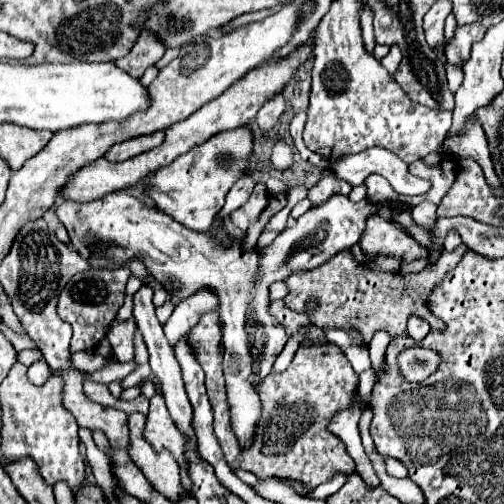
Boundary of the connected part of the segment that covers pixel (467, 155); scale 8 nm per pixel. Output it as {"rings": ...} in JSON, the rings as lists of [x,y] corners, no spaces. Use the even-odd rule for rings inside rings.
{"rings":[[[473,121],[473,125],[469,125],[469,129],[465,129],[465,133],[461,133],[461,137],[445,139],[443,152],[453,155],[458,160],[473,159],[473,161],[477,161],[483,167],[487,183],[497,191],[499,179],[493,171],[489,149],[487,149],[487,139],[485,139],[485,133],[483,133],[483,127],[479,121]]]}

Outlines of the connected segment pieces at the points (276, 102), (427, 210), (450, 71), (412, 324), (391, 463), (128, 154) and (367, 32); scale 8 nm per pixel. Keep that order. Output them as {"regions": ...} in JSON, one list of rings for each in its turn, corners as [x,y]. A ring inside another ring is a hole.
{"regions":[[[[275,95],[273,99],[269,99],[269,101],[261,107],[261,111],[257,113],[259,129],[261,129],[263,133],[271,133],[283,111],[285,111],[285,99],[283,99],[283,95]]],[[[425,201],[425,203],[419,203],[419,205],[413,209],[413,217],[415,217],[415,221],[417,221],[419,225],[431,227],[431,225],[435,223],[435,219],[437,219],[435,211],[437,211],[437,205]]],[[[447,63],[447,81],[449,81],[449,89],[451,89],[453,93],[457,91],[457,87],[461,87],[461,77],[463,77],[461,69]]],[[[411,316],[407,322],[409,335],[416,341],[423,340],[430,331],[430,325],[423,319]]],[[[385,457],[385,465],[387,465],[387,473],[393,477],[407,477],[407,467],[395,459],[395,457]]],[[[157,131],[157,133],[149,133],[149,135],[141,135],[141,137],[133,137],[129,141],[121,141],[117,145],[113,145],[105,157],[109,161],[125,161],[125,159],[131,159],[139,153],[145,153],[153,147],[159,147],[161,143],[165,141],[165,133],[163,131]]],[[[365,7],[360,14],[360,27],[362,38],[365,39],[365,49],[371,53],[375,47],[375,37],[373,32],[373,12],[370,8]]]]}

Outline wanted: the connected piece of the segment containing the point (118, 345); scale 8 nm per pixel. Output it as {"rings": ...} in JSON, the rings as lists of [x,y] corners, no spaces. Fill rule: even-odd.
{"rings":[[[113,321],[113,325],[107,331],[107,339],[113,347],[113,355],[119,361],[131,361],[133,359],[133,331],[135,321]]]}

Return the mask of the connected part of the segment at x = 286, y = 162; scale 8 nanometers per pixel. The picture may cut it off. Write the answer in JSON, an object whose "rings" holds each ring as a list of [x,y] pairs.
{"rings":[[[277,141],[273,147],[273,157],[271,157],[273,167],[278,170],[285,170],[293,163],[291,147],[285,141]]]}

